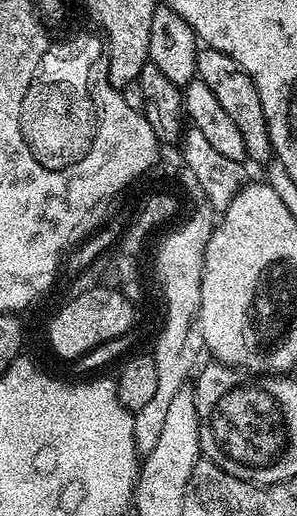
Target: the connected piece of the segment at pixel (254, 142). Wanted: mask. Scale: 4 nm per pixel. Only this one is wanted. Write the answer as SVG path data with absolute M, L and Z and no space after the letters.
M208 45L202 46L197 52L196 78L201 79L203 85L207 85L211 93L215 93L215 97L219 97L219 105L223 105L223 109L227 109L227 113L231 113L231 117L237 121L243 133L246 156L261 165L268 164L274 156L273 146L263 117L263 105L255 89L255 81L234 59L227 57L227 53Z

